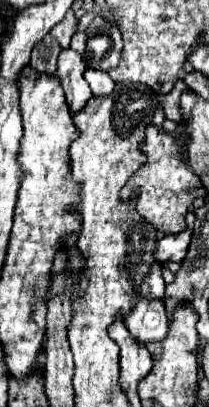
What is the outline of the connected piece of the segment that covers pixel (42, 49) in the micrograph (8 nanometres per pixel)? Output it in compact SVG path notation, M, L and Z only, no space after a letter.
M45 35L41 41L35 43L29 65L31 65L35 71L39 71L39 73L45 73L45 71L47 71L49 75L55 75L59 51L61 51L59 43L57 43L51 35Z

